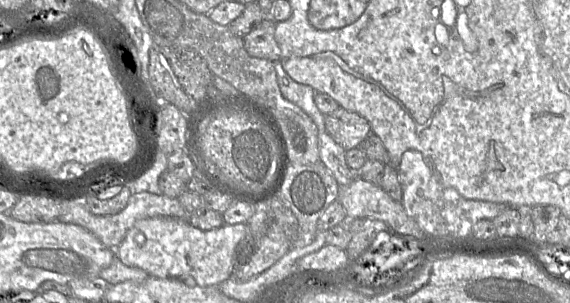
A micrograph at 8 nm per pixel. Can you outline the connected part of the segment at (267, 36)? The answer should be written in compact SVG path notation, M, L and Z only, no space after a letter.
M265 18L261 24L243 37L244 48L251 57L278 61L281 50L275 40L276 22Z

